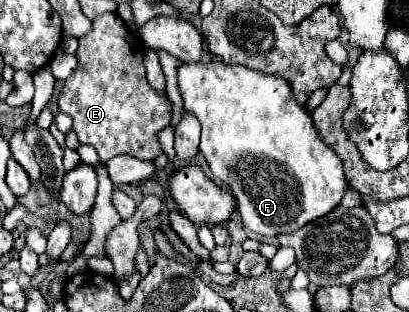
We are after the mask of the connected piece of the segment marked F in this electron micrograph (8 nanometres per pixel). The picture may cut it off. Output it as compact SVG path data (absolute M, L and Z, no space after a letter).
M223 62L181 64L177 74L185 110L201 124L199 152L207 160L213 176L231 188L237 212L249 230L267 238L289 234L339 206L347 188L341 158L321 144L311 114L305 112L305 106L295 104L293 92L285 80L253 72L245 66L227 66Z

